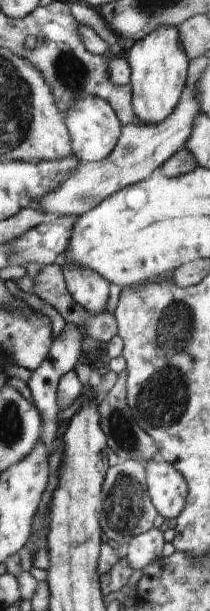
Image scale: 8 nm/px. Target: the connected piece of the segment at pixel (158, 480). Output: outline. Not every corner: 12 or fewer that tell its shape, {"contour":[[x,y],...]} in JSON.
{"contour":[[149,460],[148,493],[165,519],[179,517],[187,479],[173,463]]}

